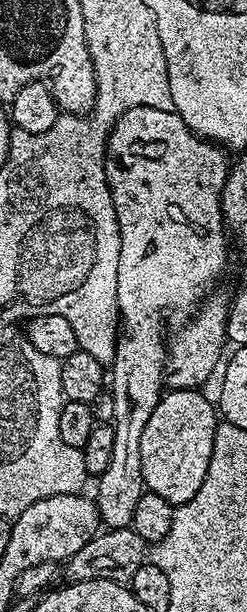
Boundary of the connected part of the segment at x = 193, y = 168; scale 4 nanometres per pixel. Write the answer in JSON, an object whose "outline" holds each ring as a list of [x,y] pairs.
{"outline":[[[152,103],[135,106],[131,110],[127,110],[117,119],[115,126],[109,131],[109,143],[105,145],[105,173],[107,174],[107,182],[109,183],[115,214],[119,222],[119,234],[121,235],[118,264],[118,308],[121,310],[121,319],[117,352],[114,354],[111,365],[111,391],[115,398],[115,418],[111,427],[115,434],[115,450],[112,451],[111,463],[107,466],[107,470],[96,481],[97,493],[95,493],[97,512],[101,516],[101,523],[106,529],[130,527],[135,518],[135,505],[139,503],[141,495],[147,491],[145,479],[143,478],[143,458],[139,450],[139,442],[143,442],[143,430],[147,427],[147,421],[150,420],[152,412],[155,411],[155,406],[161,401],[163,395],[167,357],[165,315],[168,312],[177,312],[180,308],[191,307],[190,309],[192,309],[194,306],[200,305],[214,291],[212,288],[216,286],[217,279],[224,274],[225,267],[229,264],[229,240],[225,237],[227,225],[221,214],[221,191],[230,172],[231,160],[224,155],[228,156],[218,145],[206,142],[201,137],[196,136],[195,133],[190,132],[189,127],[183,122],[183,118],[178,112],[155,110]]]}

